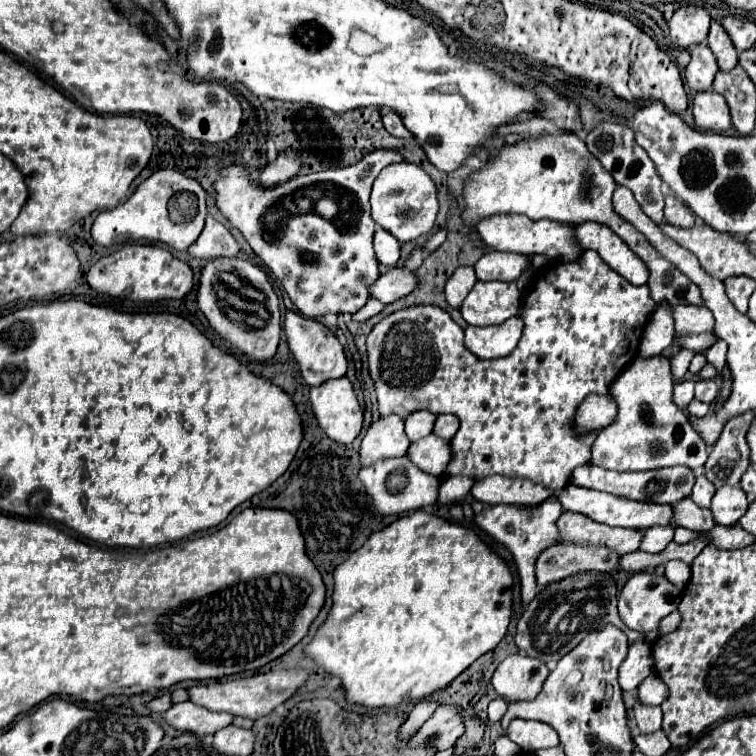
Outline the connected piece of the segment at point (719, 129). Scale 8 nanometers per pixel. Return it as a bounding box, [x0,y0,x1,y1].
[693,89,733,133]

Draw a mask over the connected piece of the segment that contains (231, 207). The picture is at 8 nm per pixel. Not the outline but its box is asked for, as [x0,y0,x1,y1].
[215,149,403,317]

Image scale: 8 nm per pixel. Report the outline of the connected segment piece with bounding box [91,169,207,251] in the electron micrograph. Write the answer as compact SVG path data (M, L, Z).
M159 169L155 171L149 179L145 179L135 191L133 195L125 201L119 203L115 209L109 211L101 211L95 217L95 223L91 227L91 237L97 245L103 247L111 247L115 243L129 243L129 241L157 241L157 243L165 243L177 251L185 251L191 243L195 243L195 239L199 237L203 225L205 225L205 215L207 211L199 211L197 219L189 221L189 223L173 223L167 215L167 201L173 193L177 191L191 191L191 193L201 193L201 185L195 183L195 179L189 179L185 175L181 175L179 171L173 169Z

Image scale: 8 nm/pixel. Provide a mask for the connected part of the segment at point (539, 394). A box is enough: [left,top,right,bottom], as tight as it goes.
[367,251,655,491]

